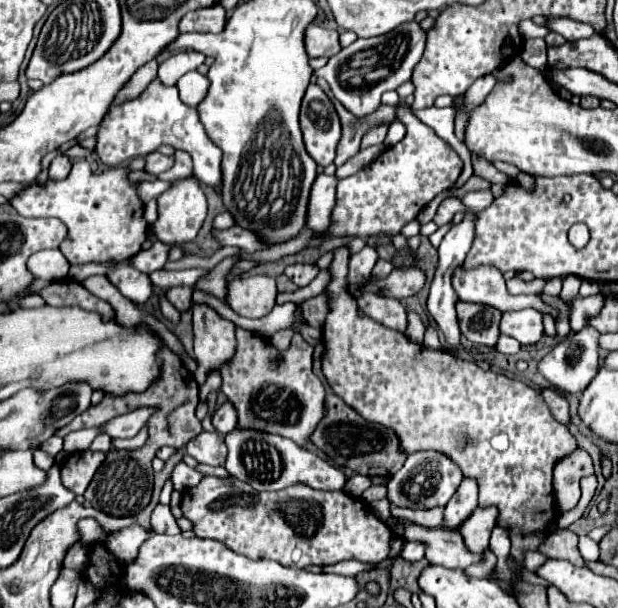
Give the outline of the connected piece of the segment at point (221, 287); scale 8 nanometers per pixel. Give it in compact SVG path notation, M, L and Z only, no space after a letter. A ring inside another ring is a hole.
M233 255L233 257L225 257L205 279L201 279L195 287L199 287L199 289L203 289L203 291L207 291L207 293L211 293L211 295L217 295L219 299L225 299L225 295L227 295L227 273L229 273L229 269L235 265L239 261L239 257L237 255Z

